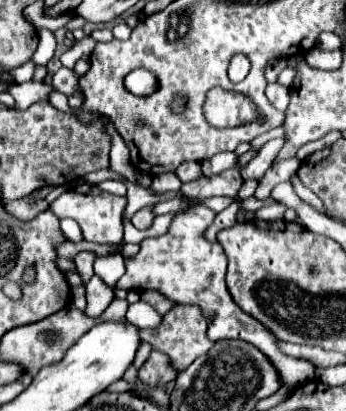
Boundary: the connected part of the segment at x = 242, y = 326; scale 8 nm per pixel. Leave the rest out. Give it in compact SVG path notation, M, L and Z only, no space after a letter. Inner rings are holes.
M196 205L190 207L188 213L176 215L170 231L162 237L148 237L140 243L140 251L134 257L126 257L126 273L118 281L118 289L130 289L130 291L146 291L156 289L168 299L180 303L180 305L198 305L206 317L208 323L208 337L212 341L220 339L242 339L266 353L270 361L274 361L274 367L278 373L282 373L282 383L290 389L296 389L308 381L314 379L314 365L308 359L296 359L278 349L278 339L270 329L266 329L260 321L244 313L228 293L228 287L224 283L226 275L226 255L218 243L212 243L204 237L206 229L212 225L216 213L208 207Z

